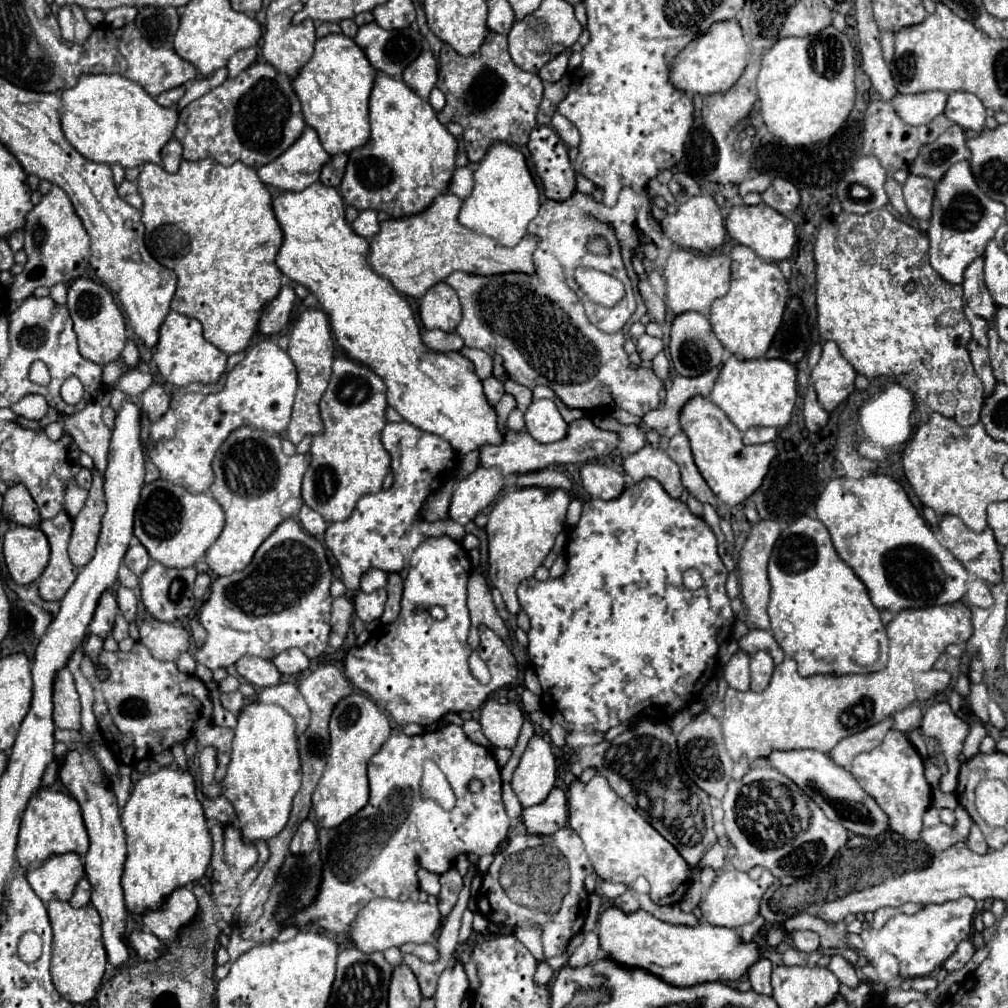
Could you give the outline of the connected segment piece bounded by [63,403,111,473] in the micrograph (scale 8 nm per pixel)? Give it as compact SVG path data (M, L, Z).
M89 403L85 409L65 415L65 433L73 437L73 445L79 451L85 451L93 457L97 471L105 471L107 465L107 449L111 439L111 429L105 427L103 419L103 407L99 403Z

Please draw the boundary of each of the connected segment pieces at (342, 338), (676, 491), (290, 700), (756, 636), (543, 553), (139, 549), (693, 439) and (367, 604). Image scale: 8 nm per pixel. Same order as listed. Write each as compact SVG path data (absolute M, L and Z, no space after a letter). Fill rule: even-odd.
M319 181L303 191L281 193L273 199L273 209L277 221L283 229L283 245L277 255L277 267L295 283L301 283L311 293L317 295L323 311L329 315L333 335L345 353L371 367L387 385L387 403L393 407L407 423L417 429L435 433L447 439L459 455L467 455L487 443L501 443L503 433L497 429L495 409L483 395L481 379L473 373L473 365L459 351L441 353L431 351L421 341L421 331L411 311L407 299L397 293L397 289L381 275L377 275L367 261L369 241L353 231L345 219L345 203L335 187L327 187Z
M645 445L623 461L623 469L631 475L633 481L641 481L645 477L657 479L673 499L679 499L679 495L683 493L677 463L659 447Z
M277 683L271 687L265 687L257 693L257 699L261 703L273 703L281 705L289 711L289 715L296 719L297 735L302 735L309 725L309 707L305 705L305 699L301 697L297 685L293 683Z
M753 627L741 641L739 641L739 647L743 653L757 653L757 651L771 651L775 647L775 637L769 629L757 629Z
M515 487L507 493L503 493L497 503L493 505L491 513L489 513L489 521L487 521L487 539L489 539L489 579L491 585L495 585L505 601L505 609L511 615L519 613L519 601L517 601L517 585L531 577L533 571L543 563L543 559L547 557L547 553L553 549L555 545L555 537L557 533L563 529L565 525L565 513L569 507L569 495L565 489L551 489L551 487Z
M133 541L131 547L129 547L127 553L125 553L125 565L127 565L135 575L141 575L141 573L145 571L147 563L149 563L149 555L147 555L145 547L143 547L141 543Z
M691 397L681 411L681 429L689 437L691 451L699 473L705 477L707 485L715 497L727 505L737 505L745 501L753 491L759 489L763 477L769 471L769 463L775 457L775 443L761 445L743 445L743 433L733 425L721 407L717 407L707 397Z
M384 588L371 591L371 593L359 593L355 597L357 617L365 623L377 621L383 615L385 599L387 599L387 593L385 593Z

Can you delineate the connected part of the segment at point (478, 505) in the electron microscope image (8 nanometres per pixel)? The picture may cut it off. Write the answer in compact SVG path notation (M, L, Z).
M483 465L477 467L471 475L457 481L449 517L461 525L467 525L499 495L501 489L503 473L497 473L497 469L485 469Z

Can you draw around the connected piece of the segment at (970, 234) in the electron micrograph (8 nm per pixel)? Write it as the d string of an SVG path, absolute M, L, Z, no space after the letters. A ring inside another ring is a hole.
M959 161L957 165L953 165L953 169L949 169L949 173L945 173L945 177L941 181L937 181L937 189L935 189L935 201L933 201L933 215L931 215L931 229L927 233L931 247L929 247L929 263L933 265L933 269L947 281L947 283L961 283L963 281L963 271L965 267L975 261L977 257L983 255L985 245L995 237L995 231L1003 225L1005 221L1005 205L999 201L989 199L975 183L973 171L969 169L969 161Z

